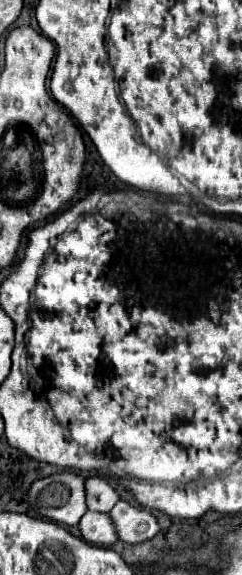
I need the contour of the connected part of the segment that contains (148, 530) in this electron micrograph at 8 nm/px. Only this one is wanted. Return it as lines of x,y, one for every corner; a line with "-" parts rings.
119,500
113,510
109,512
111,522
115,522
115,534
119,536
121,542
129,542
129,544
139,544
145,540
151,540
157,532
157,520
151,512
141,510
125,500

